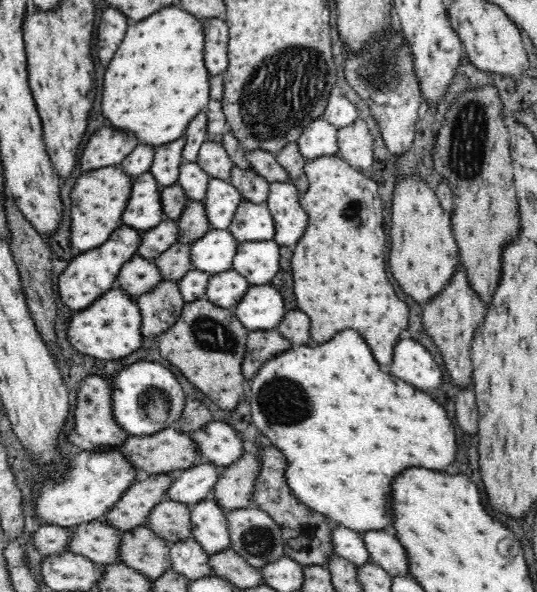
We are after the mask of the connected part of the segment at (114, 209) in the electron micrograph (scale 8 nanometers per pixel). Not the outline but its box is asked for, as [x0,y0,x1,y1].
[70,165,134,252]

